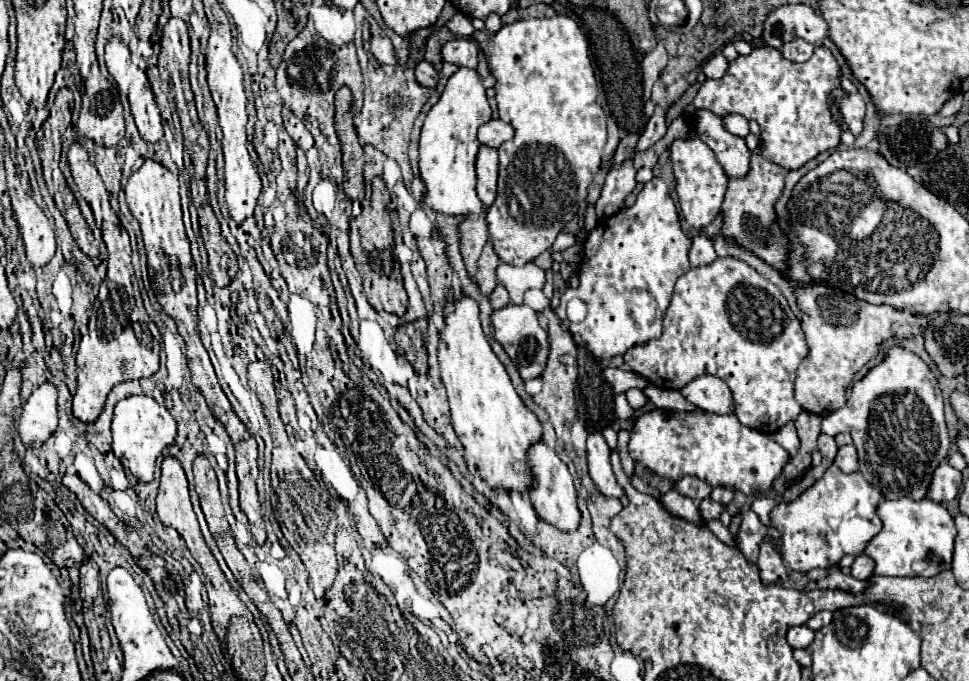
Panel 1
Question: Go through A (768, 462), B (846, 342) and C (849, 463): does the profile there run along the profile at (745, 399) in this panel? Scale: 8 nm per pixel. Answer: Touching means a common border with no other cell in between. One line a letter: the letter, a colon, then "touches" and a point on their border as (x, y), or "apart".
A: touches (747, 425)
B: touches (799, 364)
C: apart

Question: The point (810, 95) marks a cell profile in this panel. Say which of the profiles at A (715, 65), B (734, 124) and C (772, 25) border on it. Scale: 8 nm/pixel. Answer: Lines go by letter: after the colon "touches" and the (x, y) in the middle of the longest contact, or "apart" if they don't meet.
A: touches (720, 77)
B: touches (737, 113)
C: touches (771, 47)

